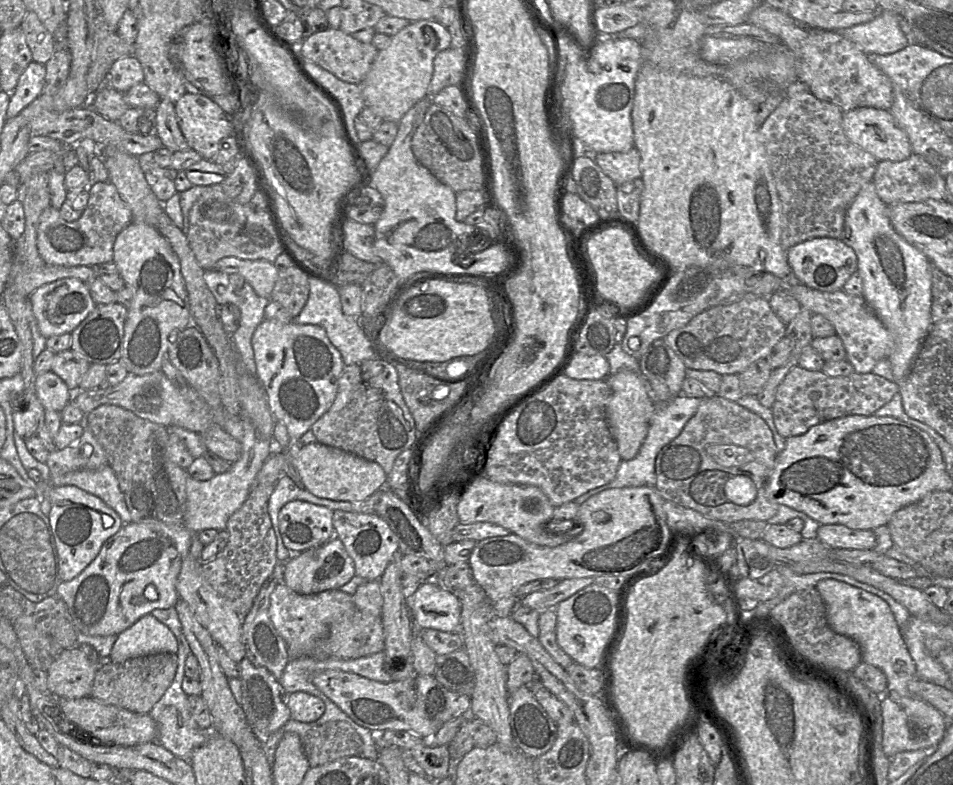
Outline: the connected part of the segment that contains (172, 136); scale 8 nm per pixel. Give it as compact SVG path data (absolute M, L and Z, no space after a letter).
M160 99L156 107L157 135L164 147L170 150L186 151L191 148L178 124L174 104L168 99Z

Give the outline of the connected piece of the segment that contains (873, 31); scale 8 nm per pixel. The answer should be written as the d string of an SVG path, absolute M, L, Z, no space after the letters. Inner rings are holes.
M877 11L873 20L846 28L840 32L866 54L892 54L909 45L909 40L901 28L901 18L890 11Z

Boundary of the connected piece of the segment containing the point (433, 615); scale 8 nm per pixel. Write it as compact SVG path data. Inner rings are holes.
M434 581L423 582L416 592L406 598L413 622L418 628L430 628L444 632L457 632L461 624L461 601L452 593L440 588Z

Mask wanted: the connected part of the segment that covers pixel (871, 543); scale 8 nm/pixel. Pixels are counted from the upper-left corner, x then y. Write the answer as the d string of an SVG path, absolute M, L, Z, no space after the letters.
M841 524L820 525L817 539L832 549L872 550L876 545L873 530L851 529Z

